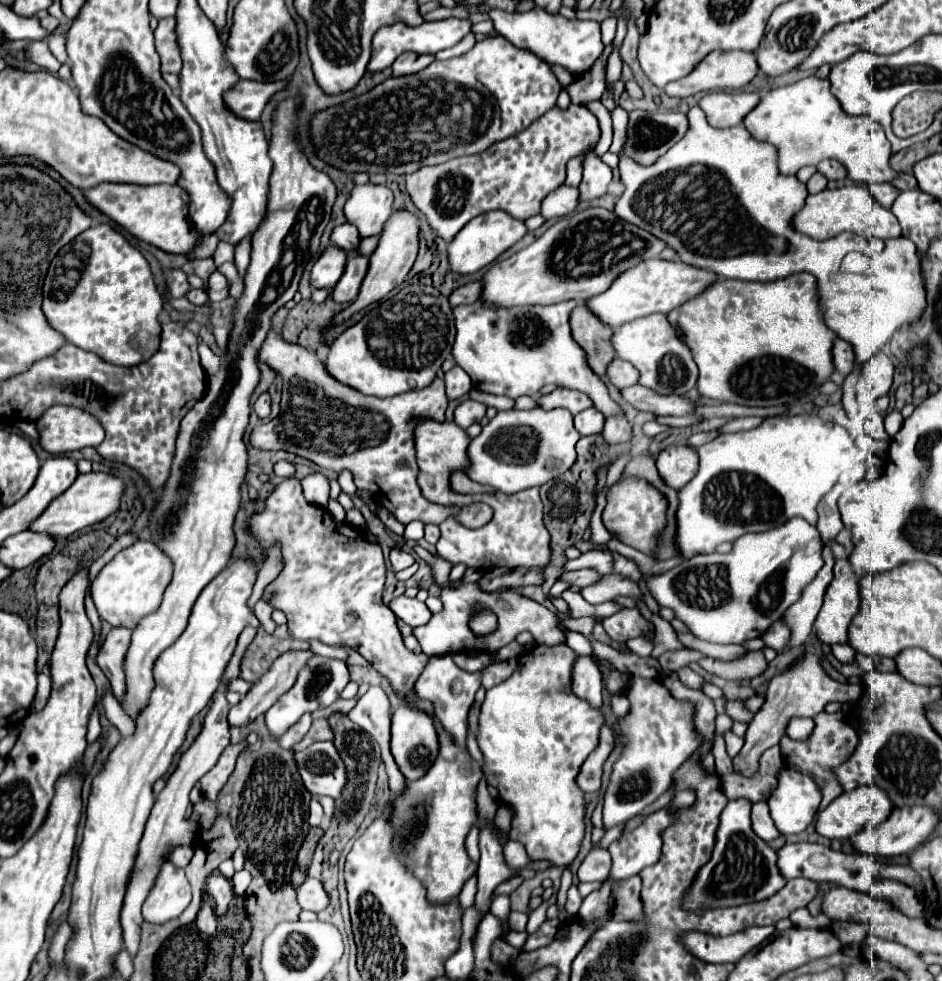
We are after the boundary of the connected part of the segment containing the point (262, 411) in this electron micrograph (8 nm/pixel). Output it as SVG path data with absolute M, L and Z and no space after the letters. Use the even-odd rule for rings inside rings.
M265 393L265 395L259 395L259 399L257 399L257 401L255 401L255 405L253 405L255 413L257 413L259 417L267 417L267 415L269 415L269 411L271 411L269 403L271 403L271 399L269 399L269 393Z

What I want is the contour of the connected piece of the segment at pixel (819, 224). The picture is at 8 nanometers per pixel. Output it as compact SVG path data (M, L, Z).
M845 185L837 189L825 189L817 195L809 195L803 209L791 219L791 225L797 231L815 239L829 239L843 231L851 231L861 237L879 237L883 241L901 235L897 217L889 209L881 207L865 185Z

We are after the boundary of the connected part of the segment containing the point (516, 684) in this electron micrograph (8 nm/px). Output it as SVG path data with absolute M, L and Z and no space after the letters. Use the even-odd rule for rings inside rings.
M565 643L551 647L537 645L535 649L523 653L515 673L507 681L487 691L481 707L477 737L479 749L485 755L487 783L499 789L499 797L513 811L513 827L509 837L521 841L531 859L547 859L553 865L563 867L567 867L573 861L573 855L577 855L585 829L585 797L577 789L575 777L587 755L599 745L599 733L605 725L603 711L591 707L585 699L579 699L571 689L573 665L577 659L579 655Z

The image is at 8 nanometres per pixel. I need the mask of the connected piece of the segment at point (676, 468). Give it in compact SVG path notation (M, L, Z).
M669 445L657 455L661 477L675 489L681 489L699 471L699 453L689 445Z

